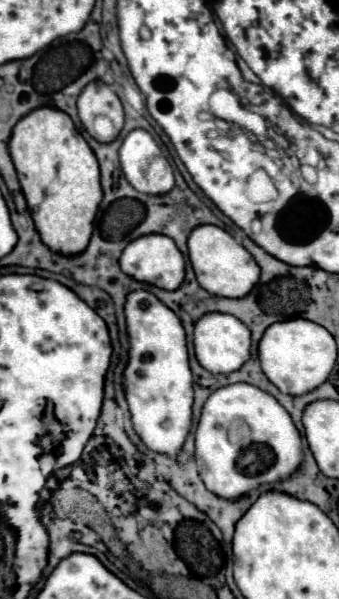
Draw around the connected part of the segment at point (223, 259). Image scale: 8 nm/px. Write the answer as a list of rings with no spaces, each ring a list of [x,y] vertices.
[[[198,225],[190,233],[188,255],[198,283],[212,295],[240,299],[252,291],[256,281],[260,281],[260,267],[254,261],[254,257],[240,243],[236,243],[232,235],[228,235],[224,229],[216,225]]]

